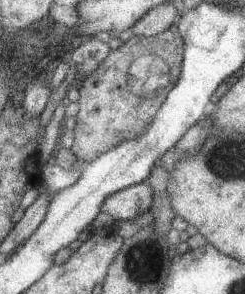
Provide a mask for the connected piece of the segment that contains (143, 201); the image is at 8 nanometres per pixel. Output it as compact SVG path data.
M148 180L109 195L101 211L109 213L116 220L130 220L149 212L154 201L154 192Z

